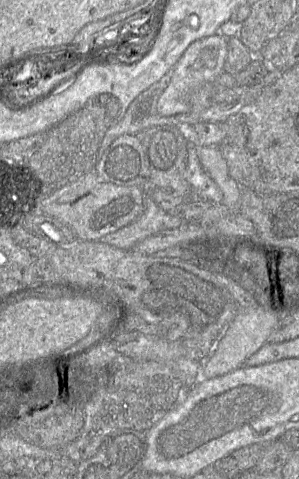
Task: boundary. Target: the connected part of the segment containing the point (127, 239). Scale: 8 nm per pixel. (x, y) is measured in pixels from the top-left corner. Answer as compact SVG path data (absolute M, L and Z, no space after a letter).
M145 191L145 211L134 222L107 234L99 241L121 249L131 249L138 242L163 230L180 227L184 223L178 212L168 212L158 206Z

